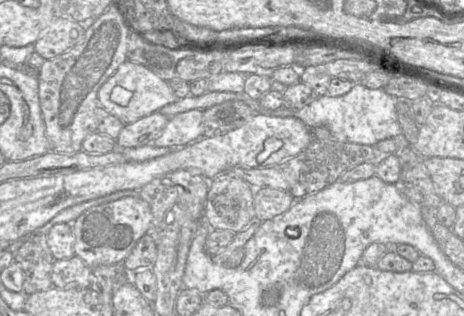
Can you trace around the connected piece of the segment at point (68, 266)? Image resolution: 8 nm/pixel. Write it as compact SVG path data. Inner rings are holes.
M74 255L54 262L51 281L55 288L80 291L89 288L91 274L92 268L80 257Z

